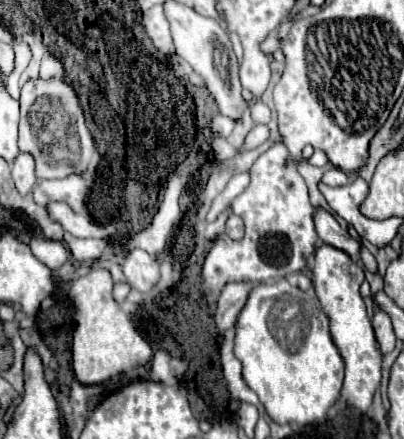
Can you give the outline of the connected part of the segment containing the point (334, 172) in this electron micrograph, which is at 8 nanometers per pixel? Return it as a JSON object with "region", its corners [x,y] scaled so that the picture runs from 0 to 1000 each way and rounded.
{"region":[[[817,385],[797,403],[797,415],[809,421],[856,421],[864,417],[861,401],[837,385]]]}

